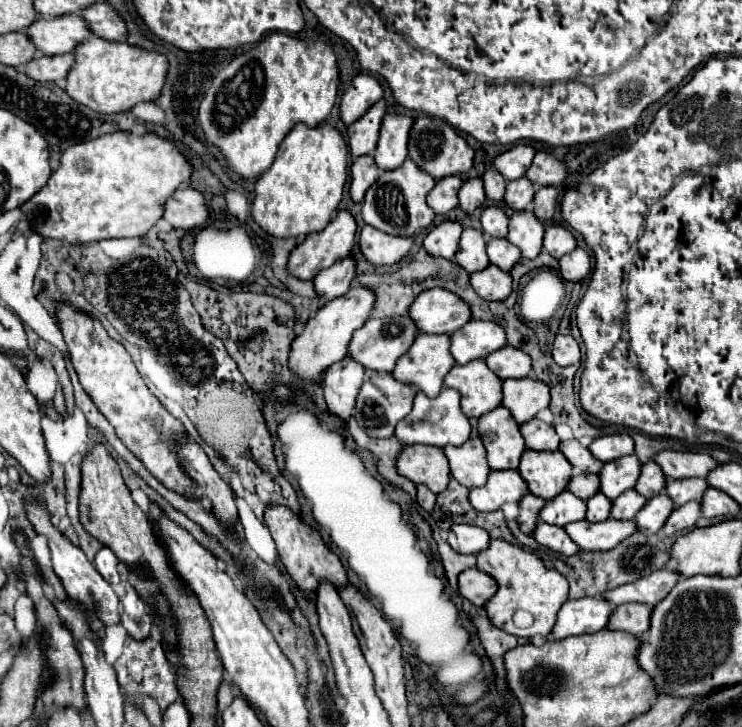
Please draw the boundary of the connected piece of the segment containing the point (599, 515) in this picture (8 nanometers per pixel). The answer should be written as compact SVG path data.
M596 493L596 495L592 495L592 497L586 501L586 507L588 507L588 511L586 511L586 521L598 523L598 521L608 519L608 511L610 511L610 507L612 507L612 501L606 499L606 495Z

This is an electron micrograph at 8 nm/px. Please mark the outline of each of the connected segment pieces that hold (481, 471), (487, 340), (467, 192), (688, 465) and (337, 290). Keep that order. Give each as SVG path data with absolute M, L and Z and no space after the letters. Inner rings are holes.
M468 439L464 445L444 447L444 455L450 461L450 475L464 487L482 487L488 479L486 451L480 439Z
M472 319L450 335L450 353L458 365L466 365L474 359L484 359L504 345L504 329L490 321Z
M474 177L474 179L468 179L464 181L464 185L460 187L458 191L458 201L460 201L460 209L464 213L474 213L484 201L486 201L486 195L484 195L484 187L482 187L482 179L480 177Z
M660 451L654 457L666 479L686 479L686 477L706 477L718 463L706 453L690 451Z
M346 257L316 275L314 291L318 299L324 299L328 303L344 295L350 289L350 283L354 277L356 277L356 263L352 257Z

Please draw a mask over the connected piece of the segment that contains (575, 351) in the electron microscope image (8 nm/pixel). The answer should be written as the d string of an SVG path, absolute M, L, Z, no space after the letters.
M556 335L552 357L560 367L568 367L580 361L580 347L572 335Z

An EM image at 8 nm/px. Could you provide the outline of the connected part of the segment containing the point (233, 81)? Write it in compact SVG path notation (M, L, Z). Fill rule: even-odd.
M268 33L258 45L234 57L212 81L206 91L198 121L204 133L204 143L220 149L228 167L242 179L258 179L274 161L280 141L296 123L318 127L332 111L338 95L338 67L336 55L328 43L312 43L290 37L286 33Z

